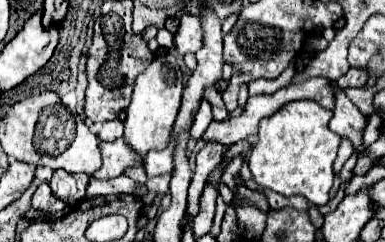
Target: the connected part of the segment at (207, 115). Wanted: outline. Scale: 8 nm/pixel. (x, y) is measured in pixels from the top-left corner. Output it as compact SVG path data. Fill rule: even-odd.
M203 99L203 101L201 101L201 107L199 107L197 115L195 115L193 127L189 129L189 135L191 135L193 139L199 139L199 137L205 133L205 129L209 127L209 123L211 123L211 121L213 121L213 115L211 115L211 105Z

